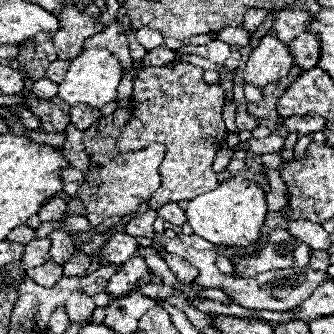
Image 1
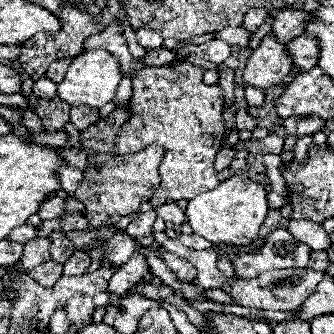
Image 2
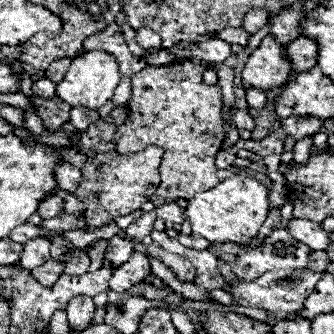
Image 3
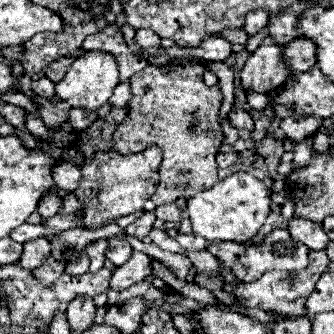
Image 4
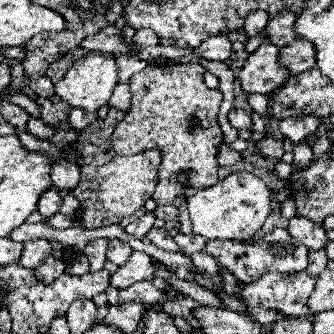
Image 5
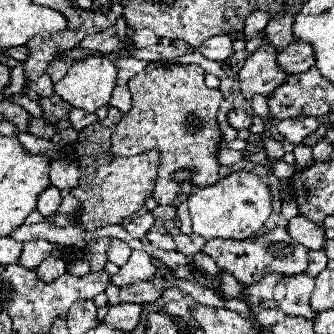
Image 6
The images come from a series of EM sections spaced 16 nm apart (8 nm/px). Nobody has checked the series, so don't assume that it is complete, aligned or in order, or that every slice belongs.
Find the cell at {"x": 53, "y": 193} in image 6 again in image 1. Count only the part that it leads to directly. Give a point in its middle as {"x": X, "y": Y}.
{"x": 54, "y": 209}

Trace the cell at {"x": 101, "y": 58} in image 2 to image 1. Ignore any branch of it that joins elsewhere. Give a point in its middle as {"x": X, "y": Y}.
{"x": 93, "y": 80}

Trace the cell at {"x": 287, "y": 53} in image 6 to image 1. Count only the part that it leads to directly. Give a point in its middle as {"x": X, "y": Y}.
{"x": 305, "y": 49}

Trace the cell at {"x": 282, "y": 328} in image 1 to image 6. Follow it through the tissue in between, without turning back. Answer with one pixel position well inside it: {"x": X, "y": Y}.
{"x": 292, "y": 333}

